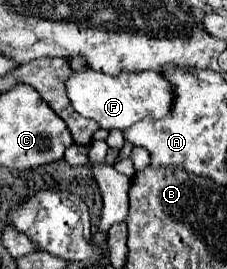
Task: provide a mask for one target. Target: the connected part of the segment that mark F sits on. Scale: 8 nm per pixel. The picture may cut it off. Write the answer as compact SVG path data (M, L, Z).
M85 65L81 71L73 71L73 75L65 81L67 97L73 103L73 109L87 119L99 123L101 129L129 129L133 123L141 121L147 115L165 117L173 105L173 89L171 85L155 71L141 73L119 73L107 75Z

